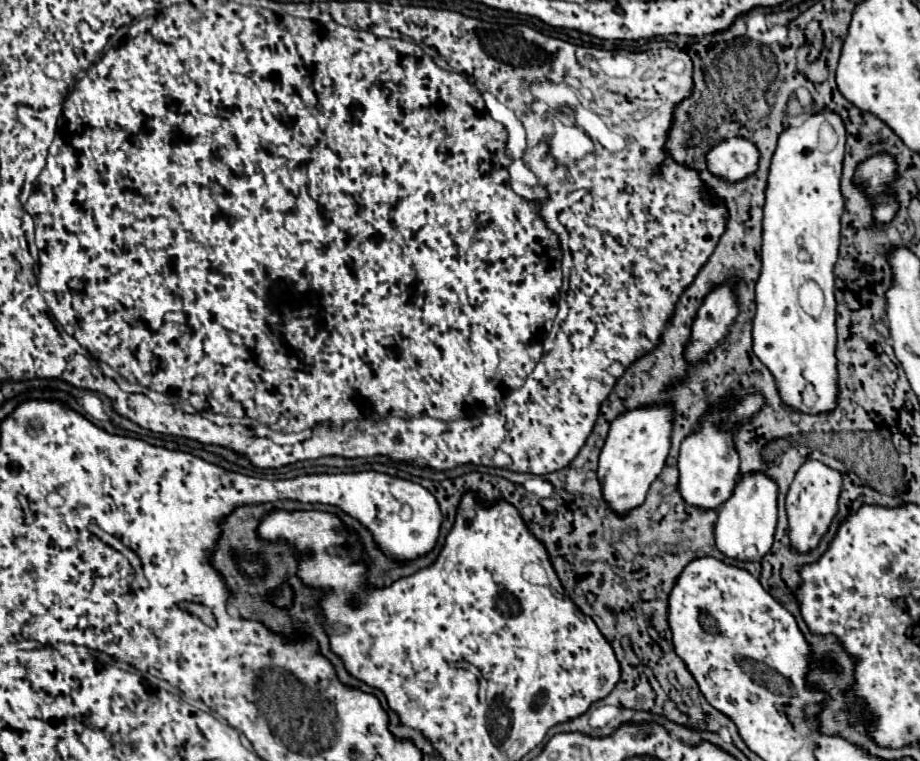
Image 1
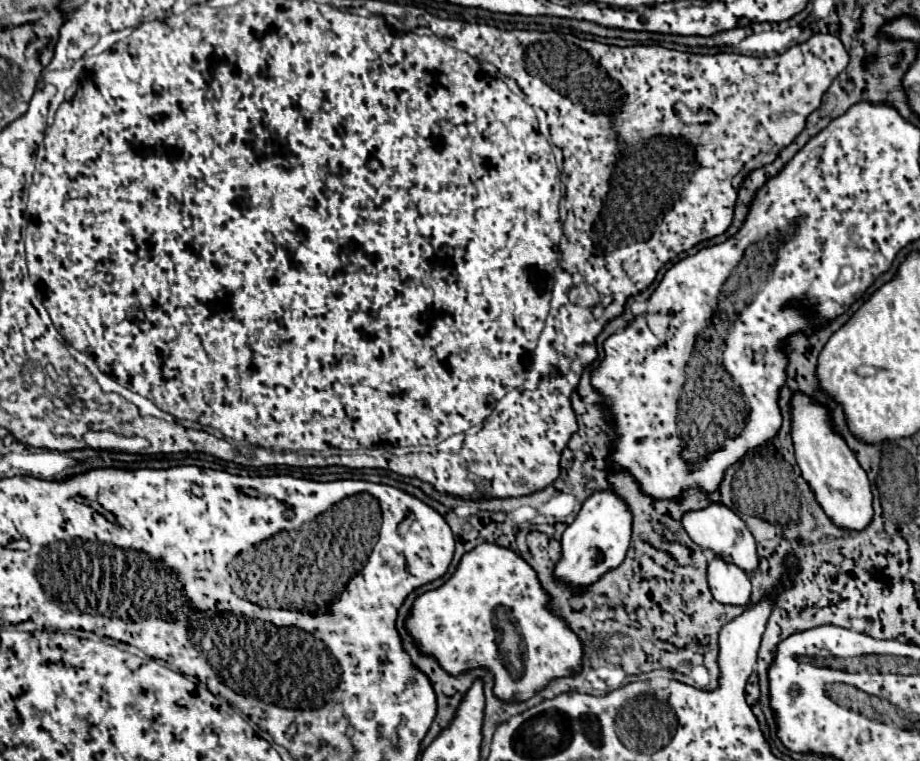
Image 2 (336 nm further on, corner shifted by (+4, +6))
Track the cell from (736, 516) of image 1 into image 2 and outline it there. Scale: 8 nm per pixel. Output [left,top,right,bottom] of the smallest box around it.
[707,555,751,605]

